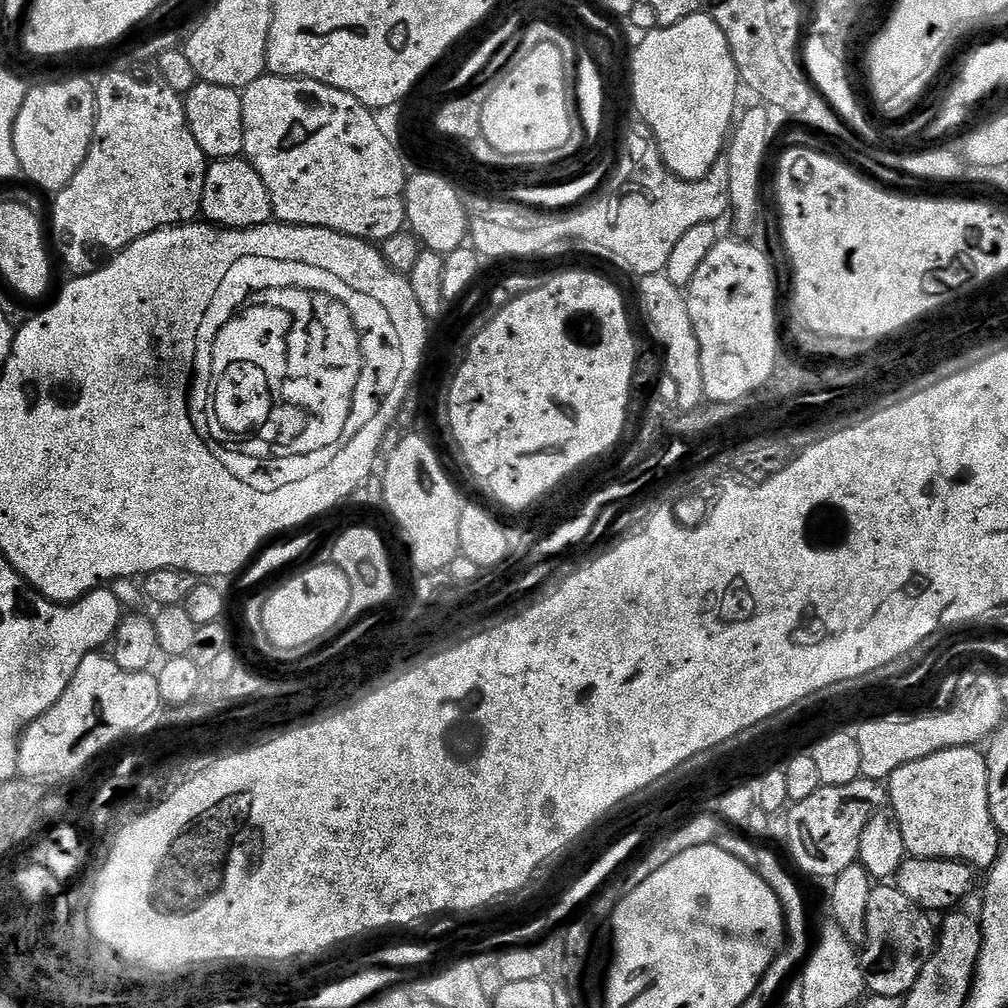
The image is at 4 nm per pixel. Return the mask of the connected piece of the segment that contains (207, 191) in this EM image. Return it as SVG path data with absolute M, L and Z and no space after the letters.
M243 158L218 160L207 165L204 174L204 185L200 188L200 212L207 223L221 230L256 228L259 224L267 224L273 219L272 203L268 198L268 191L260 175L258 175L258 173L252 169L251 164Z

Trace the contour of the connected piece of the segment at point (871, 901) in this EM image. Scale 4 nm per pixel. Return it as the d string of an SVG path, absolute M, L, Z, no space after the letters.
M869 887L862 913L864 941L860 946L858 944L858 976L863 991L865 988L869 997L900 998L908 990L909 981L906 977L917 963L916 920L912 917L911 910L913 911L910 901L896 891L895 887Z

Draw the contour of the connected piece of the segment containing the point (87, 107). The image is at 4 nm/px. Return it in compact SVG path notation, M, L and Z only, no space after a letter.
M64 80L41 88L29 87L12 127L12 149L19 171L29 180L25 181L37 189L45 188L49 194L65 188L86 158L95 117L96 97L91 83Z

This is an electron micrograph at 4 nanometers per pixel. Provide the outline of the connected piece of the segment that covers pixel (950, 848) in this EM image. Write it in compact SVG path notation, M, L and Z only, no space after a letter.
M969 746L966 748L951 748L950 750L942 750L938 754L930 754L930 758L918 758L918 762L910 762L898 766L898 770L894 770L894 774L890 774L886 781L888 787L888 804L892 807L890 811L891 819L894 821L894 827L900 844L903 846L905 853L909 857L918 860L961 860L963 864L971 866L973 869L987 869L992 861L998 855L997 845L992 845L992 836L994 837L994 829L992 821L988 818L988 800L984 794L984 752L979 747Z

